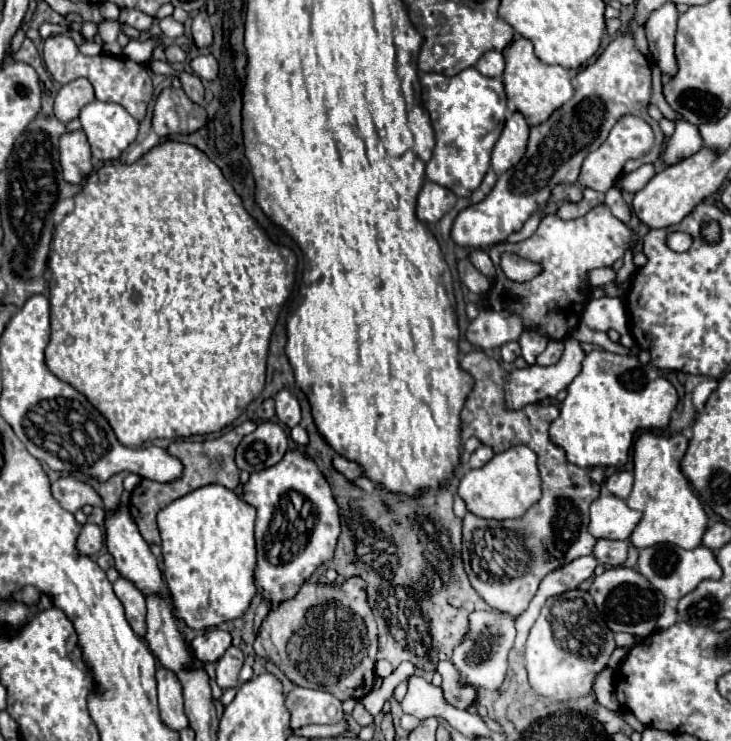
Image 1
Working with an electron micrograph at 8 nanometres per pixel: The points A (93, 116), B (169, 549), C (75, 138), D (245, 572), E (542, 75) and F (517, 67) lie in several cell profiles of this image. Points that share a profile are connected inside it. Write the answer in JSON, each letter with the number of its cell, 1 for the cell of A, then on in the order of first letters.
{"A":1,"B":2,"C":3,"D":2,"E":4,"F":4}

